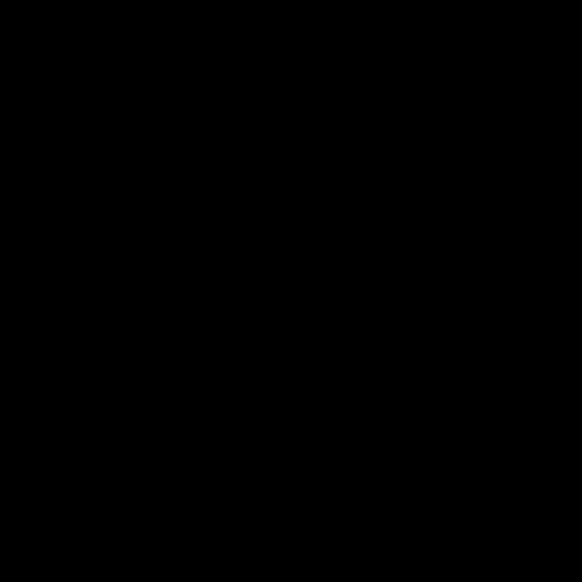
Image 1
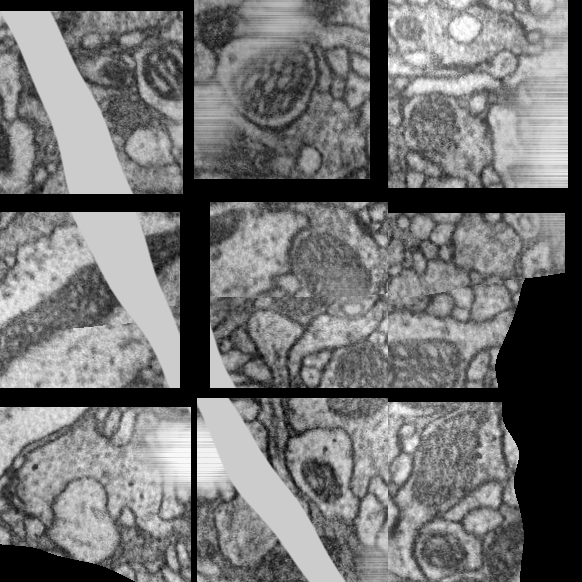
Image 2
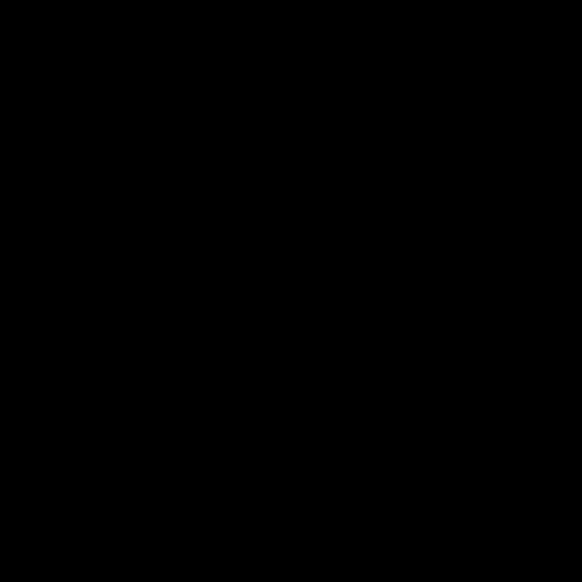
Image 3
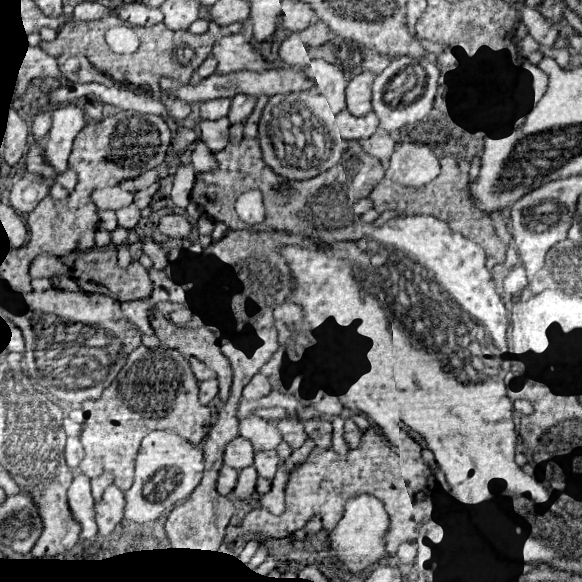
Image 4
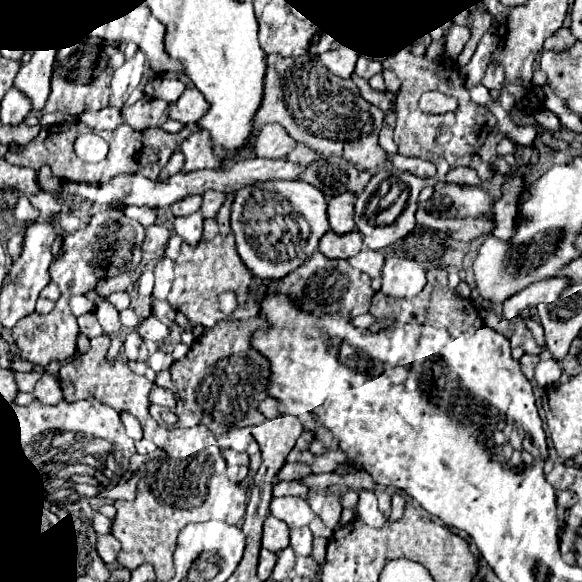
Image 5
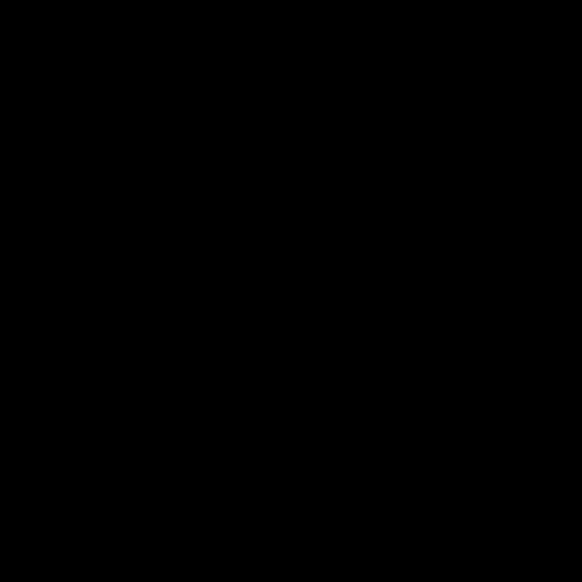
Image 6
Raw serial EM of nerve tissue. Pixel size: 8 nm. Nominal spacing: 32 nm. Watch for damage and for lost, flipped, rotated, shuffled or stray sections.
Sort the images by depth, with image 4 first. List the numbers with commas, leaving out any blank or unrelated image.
4, 2, 5

